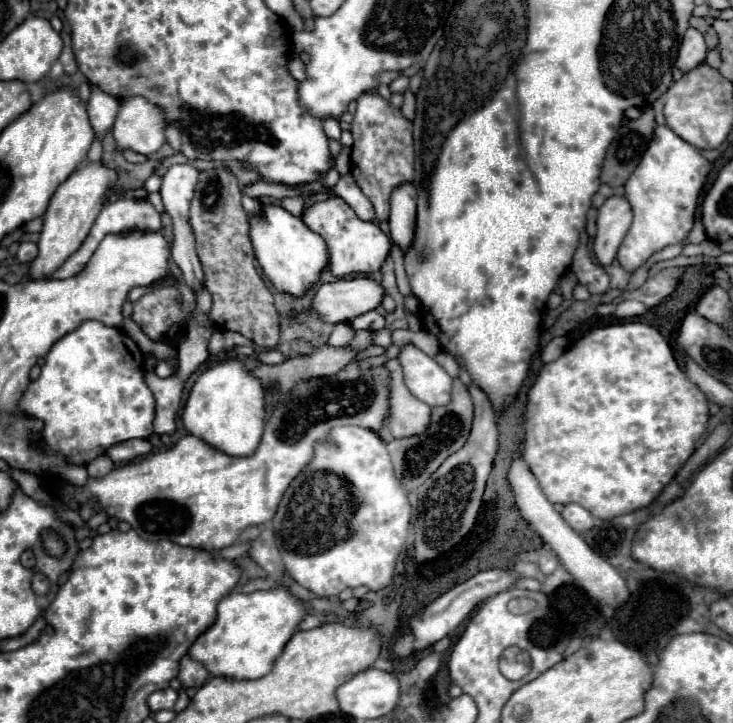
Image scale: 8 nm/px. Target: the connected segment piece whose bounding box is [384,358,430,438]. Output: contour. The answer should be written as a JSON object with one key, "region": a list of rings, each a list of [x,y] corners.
{"region":[[[396,358],[386,362],[386,370],[390,372],[388,386],[388,418],[384,426],[390,430],[394,438],[422,434],[430,424],[430,406],[414,398],[402,380],[402,368]]]}

